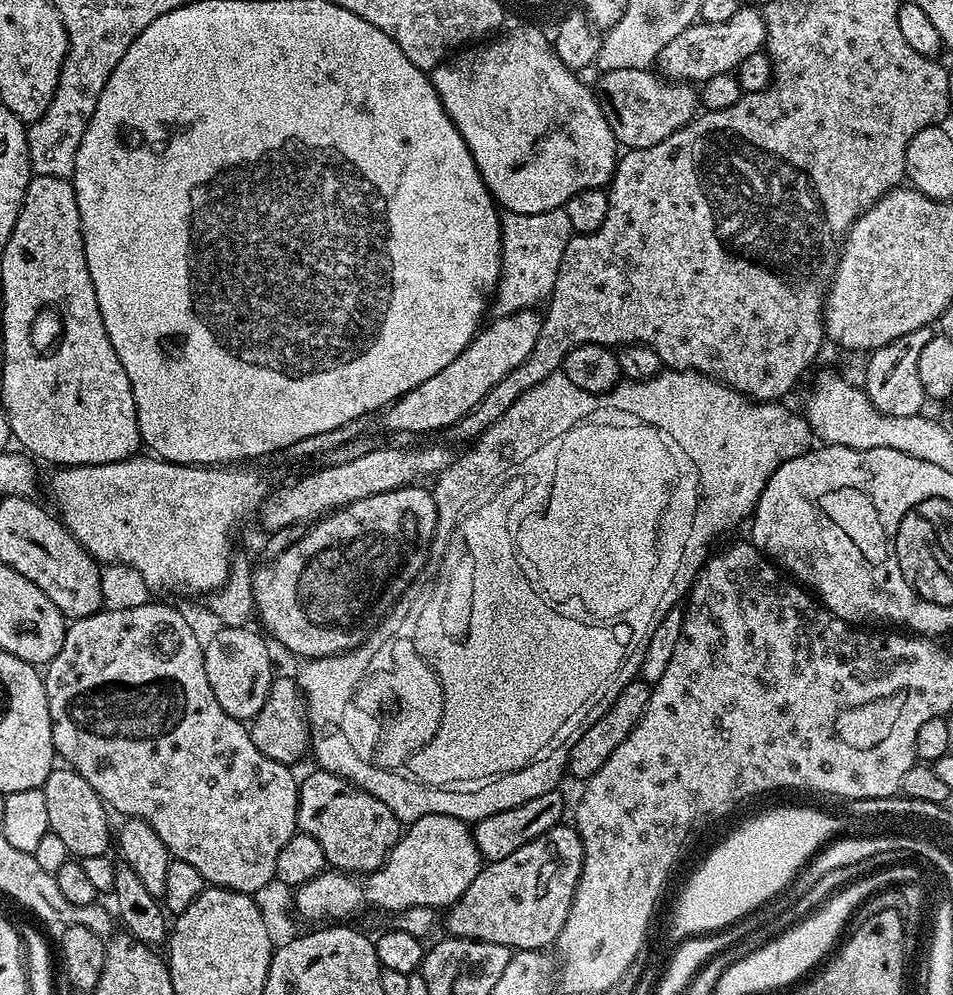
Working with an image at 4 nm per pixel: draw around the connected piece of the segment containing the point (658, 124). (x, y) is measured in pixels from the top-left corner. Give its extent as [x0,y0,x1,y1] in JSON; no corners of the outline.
[594,68,698,149]

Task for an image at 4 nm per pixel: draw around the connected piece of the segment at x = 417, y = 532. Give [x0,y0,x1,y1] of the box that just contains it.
[252,486,437,658]

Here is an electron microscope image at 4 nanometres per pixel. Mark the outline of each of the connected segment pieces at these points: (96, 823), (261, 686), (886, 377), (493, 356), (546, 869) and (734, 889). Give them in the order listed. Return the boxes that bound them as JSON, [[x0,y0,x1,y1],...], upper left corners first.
[[44,770,114,861],[204,626,274,722],[862,327,934,416],[383,310,541,432],[447,822,584,951],[672,808,845,941]]

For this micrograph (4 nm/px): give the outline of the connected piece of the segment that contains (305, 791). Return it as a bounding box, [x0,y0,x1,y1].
[297,771,400,874]

